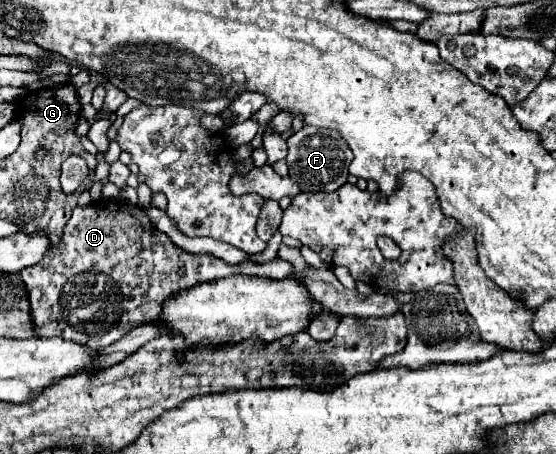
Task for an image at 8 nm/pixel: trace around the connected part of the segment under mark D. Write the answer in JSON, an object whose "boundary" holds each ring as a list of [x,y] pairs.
{"boundary":[[[96,200],[88,206],[76,206],[72,210],[72,218],[64,228],[60,244],[50,246],[44,258],[38,264],[20,270],[20,276],[30,296],[34,324],[38,324],[38,336],[62,336],[64,340],[78,340],[78,344],[86,344],[90,348],[106,348],[118,342],[126,332],[130,332],[130,328],[156,320],[162,314],[164,302],[180,290],[188,290],[192,286],[232,274],[288,278],[292,276],[292,272],[294,266],[278,256],[264,264],[228,264],[212,254],[186,252],[178,248],[168,234],[154,230],[144,208],[122,204],[120,200]]]}

